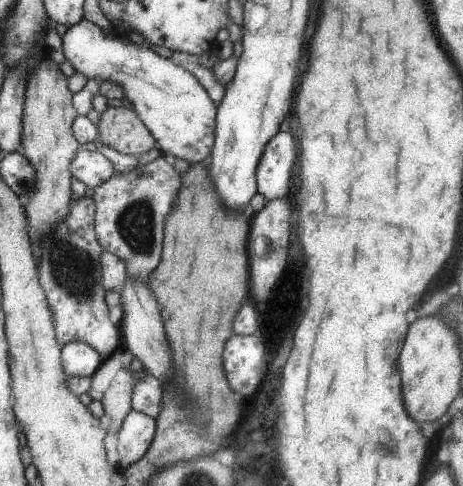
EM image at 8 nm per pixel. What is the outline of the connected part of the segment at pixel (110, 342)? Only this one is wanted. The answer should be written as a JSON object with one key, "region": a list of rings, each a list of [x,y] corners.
{"region":[[[79,197],[70,204],[69,212],[66,213],[66,219],[57,224],[50,235],[42,236],[40,246],[40,263],[38,269],[38,279],[41,283],[41,290],[44,292],[47,308],[50,310],[54,339],[57,346],[61,349],[71,341],[85,343],[91,347],[97,354],[105,360],[109,358],[117,349],[121,347],[120,331],[118,325],[113,325],[109,321],[109,309],[104,301],[106,290],[102,285],[102,268],[99,262],[102,253],[94,231],[94,204],[89,197]]]}

